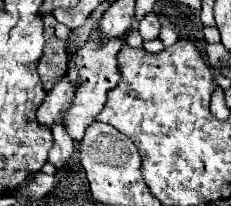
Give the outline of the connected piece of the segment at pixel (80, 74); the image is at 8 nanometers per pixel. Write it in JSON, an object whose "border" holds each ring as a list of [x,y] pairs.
{"border":[[[98,27],[92,31],[86,45],[70,57],[70,73],[68,75],[72,77],[72,81],[78,83],[78,87],[76,87],[74,101],[72,101],[70,109],[66,111],[66,129],[74,141],[80,141],[84,137],[86,127],[90,123],[94,123],[94,117],[102,111],[102,107],[106,103],[106,93],[110,89],[114,89],[114,85],[118,85],[118,79],[120,79],[116,55],[122,49],[122,41],[120,39],[108,39],[108,41],[104,41],[104,45],[98,45],[94,41],[94,37],[98,37]]]}

